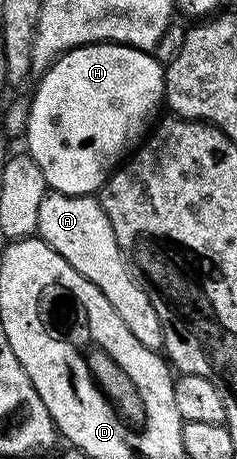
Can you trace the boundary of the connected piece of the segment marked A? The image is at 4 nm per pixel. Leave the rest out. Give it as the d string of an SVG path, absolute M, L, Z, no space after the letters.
M47 190L44 201L40 201L40 221L37 234L76 273L88 277L104 297L120 313L120 321L132 329L136 341L148 349L161 352L162 346L162 322L152 309L152 301L148 301L148 293L134 279L134 273L126 265L126 258L122 255L120 245L116 241L116 233L112 233L112 225L104 213L101 202L97 198L88 195L65 195L59 191Z

